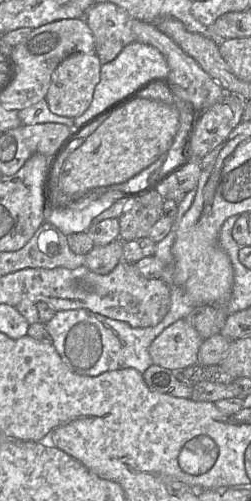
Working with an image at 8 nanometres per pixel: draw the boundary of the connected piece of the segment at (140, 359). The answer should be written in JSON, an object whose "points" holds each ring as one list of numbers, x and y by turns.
{"points":[[196,188,187,192,178,203,178,213,174,225,164,239,159,241,154,255,164,264,161,279,170,288,170,308,165,317,157,325,146,328,134,328,129,324,94,313,89,309,71,309,57,311,45,326,52,337,52,345,61,357,62,362,73,372,85,376,98,376,107,371,126,368,136,369,144,373,153,364,149,354,149,346,153,340,169,325,187,315,196,307,189,295,175,283,175,259,172,246,176,238,177,226,190,208,196,195]]}

